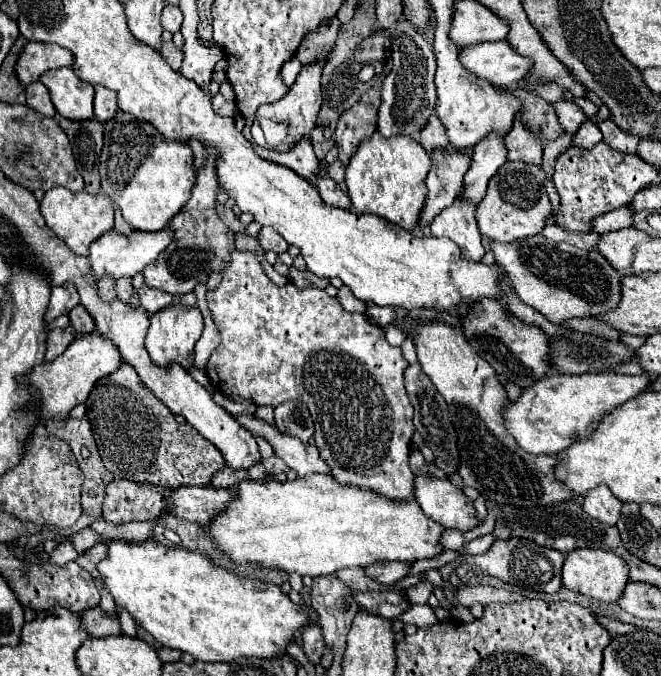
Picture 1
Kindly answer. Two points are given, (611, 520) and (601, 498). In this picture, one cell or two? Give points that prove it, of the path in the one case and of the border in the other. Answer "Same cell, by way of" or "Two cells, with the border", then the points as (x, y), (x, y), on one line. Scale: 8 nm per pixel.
Same cell, by way of (614, 511)

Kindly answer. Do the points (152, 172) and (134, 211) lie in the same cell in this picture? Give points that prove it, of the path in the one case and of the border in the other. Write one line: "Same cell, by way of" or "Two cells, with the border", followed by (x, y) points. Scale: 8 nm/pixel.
Same cell, by way of (147, 192)

